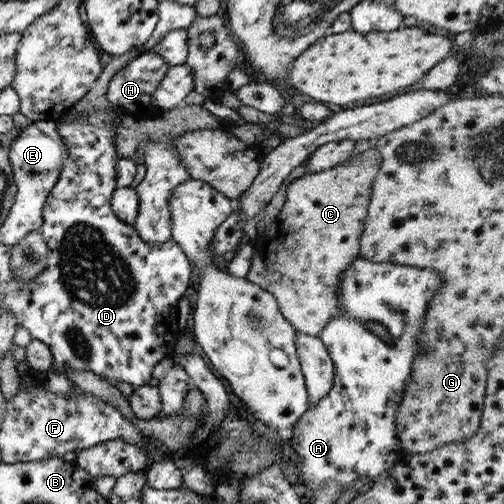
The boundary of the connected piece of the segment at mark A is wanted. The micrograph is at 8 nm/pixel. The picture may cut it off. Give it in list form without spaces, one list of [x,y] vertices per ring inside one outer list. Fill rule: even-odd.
[[[359,258],[353,259],[349,267],[341,271],[338,277],[339,291],[337,291],[339,315],[327,320],[318,336],[334,366],[332,385],[329,392],[317,404],[309,405],[308,409],[299,416],[287,440],[289,451],[293,452],[293,459],[297,456],[295,470],[299,474],[299,479],[307,489],[313,491],[313,497],[316,496],[320,483],[327,480],[340,484],[343,492],[355,479],[365,477],[369,480],[366,483],[368,487],[385,473],[385,469],[397,463],[397,460],[405,455],[397,440],[393,418],[401,398],[403,382],[409,376],[411,358],[415,357],[415,354],[419,355],[419,352],[415,352],[417,348],[413,344],[417,342],[415,340],[417,328],[423,324],[423,315],[431,295],[442,283],[442,279],[436,273],[429,268],[413,268],[387,262],[373,263]],[[367,322],[383,326],[387,334],[391,335],[391,342],[369,331]]]

